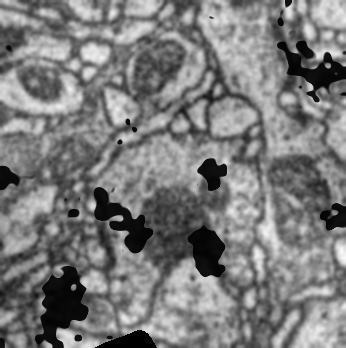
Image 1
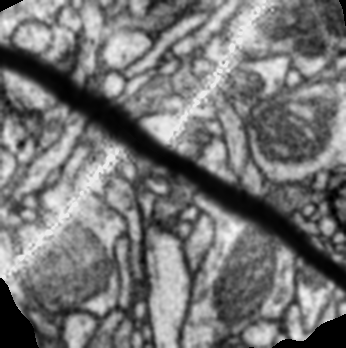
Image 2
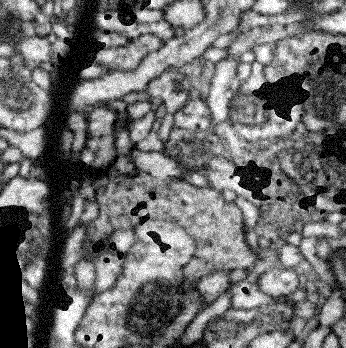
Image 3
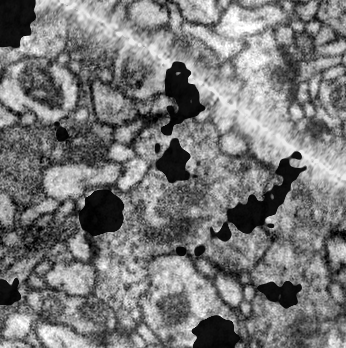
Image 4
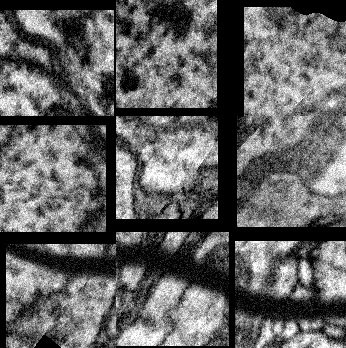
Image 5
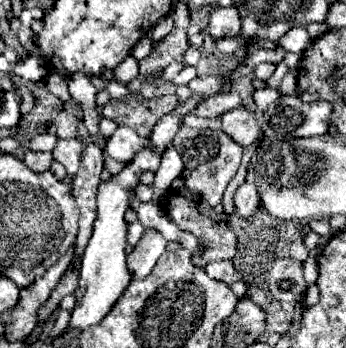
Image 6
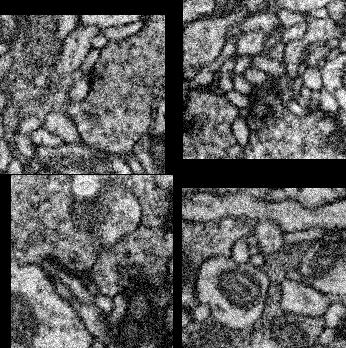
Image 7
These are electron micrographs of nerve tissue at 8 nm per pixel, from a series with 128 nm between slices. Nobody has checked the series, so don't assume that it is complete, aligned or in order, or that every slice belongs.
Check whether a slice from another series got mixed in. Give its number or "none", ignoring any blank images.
5

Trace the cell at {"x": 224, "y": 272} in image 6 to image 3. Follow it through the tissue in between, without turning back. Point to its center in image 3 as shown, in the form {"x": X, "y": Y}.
{"x": 213, "y": 284}

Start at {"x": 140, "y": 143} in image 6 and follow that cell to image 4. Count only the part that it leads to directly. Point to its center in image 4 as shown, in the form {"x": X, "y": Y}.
{"x": 68, "y": 181}

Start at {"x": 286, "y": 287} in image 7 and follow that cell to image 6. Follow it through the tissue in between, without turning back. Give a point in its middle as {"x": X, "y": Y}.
{"x": 241, "y": 125}

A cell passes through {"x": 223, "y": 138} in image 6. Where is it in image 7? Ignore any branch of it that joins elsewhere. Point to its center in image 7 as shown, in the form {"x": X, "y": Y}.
{"x": 78, "y": 43}

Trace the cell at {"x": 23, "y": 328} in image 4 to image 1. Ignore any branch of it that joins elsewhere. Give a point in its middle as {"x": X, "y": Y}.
{"x": 19, "y": 340}

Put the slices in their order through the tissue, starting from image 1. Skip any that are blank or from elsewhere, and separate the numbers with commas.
1, 4, 7, 3, 2, 6

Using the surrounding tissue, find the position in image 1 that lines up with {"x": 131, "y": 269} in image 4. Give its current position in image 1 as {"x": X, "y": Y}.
{"x": 141, "y": 276}

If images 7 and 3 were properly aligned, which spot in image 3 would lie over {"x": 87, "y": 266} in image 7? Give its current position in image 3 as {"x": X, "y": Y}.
{"x": 78, "y": 259}

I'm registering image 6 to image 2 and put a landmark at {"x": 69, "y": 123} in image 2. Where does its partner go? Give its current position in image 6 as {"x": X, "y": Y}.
{"x": 79, "y": 101}

